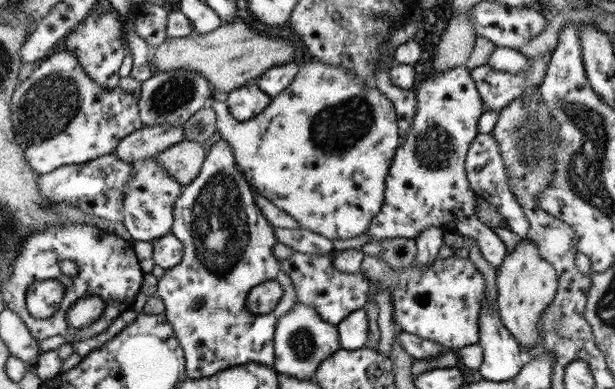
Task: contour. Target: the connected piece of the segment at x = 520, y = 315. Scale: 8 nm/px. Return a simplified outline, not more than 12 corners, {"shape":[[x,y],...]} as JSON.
{"shape":[[523,238],[496,269],[501,323],[520,347],[541,341],[558,287]]}

